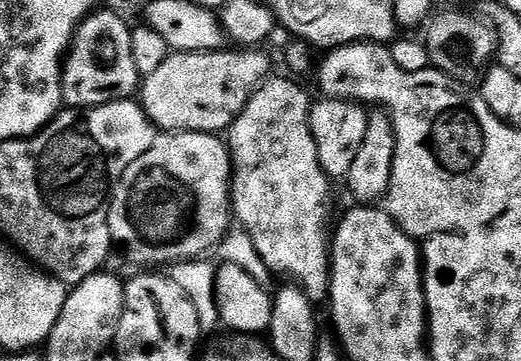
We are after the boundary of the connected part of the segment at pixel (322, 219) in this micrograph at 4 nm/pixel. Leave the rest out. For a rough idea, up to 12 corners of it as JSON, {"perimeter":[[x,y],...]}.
{"perimeter":[[264,81],[227,129],[232,210],[265,269],[330,296],[313,97]]}

